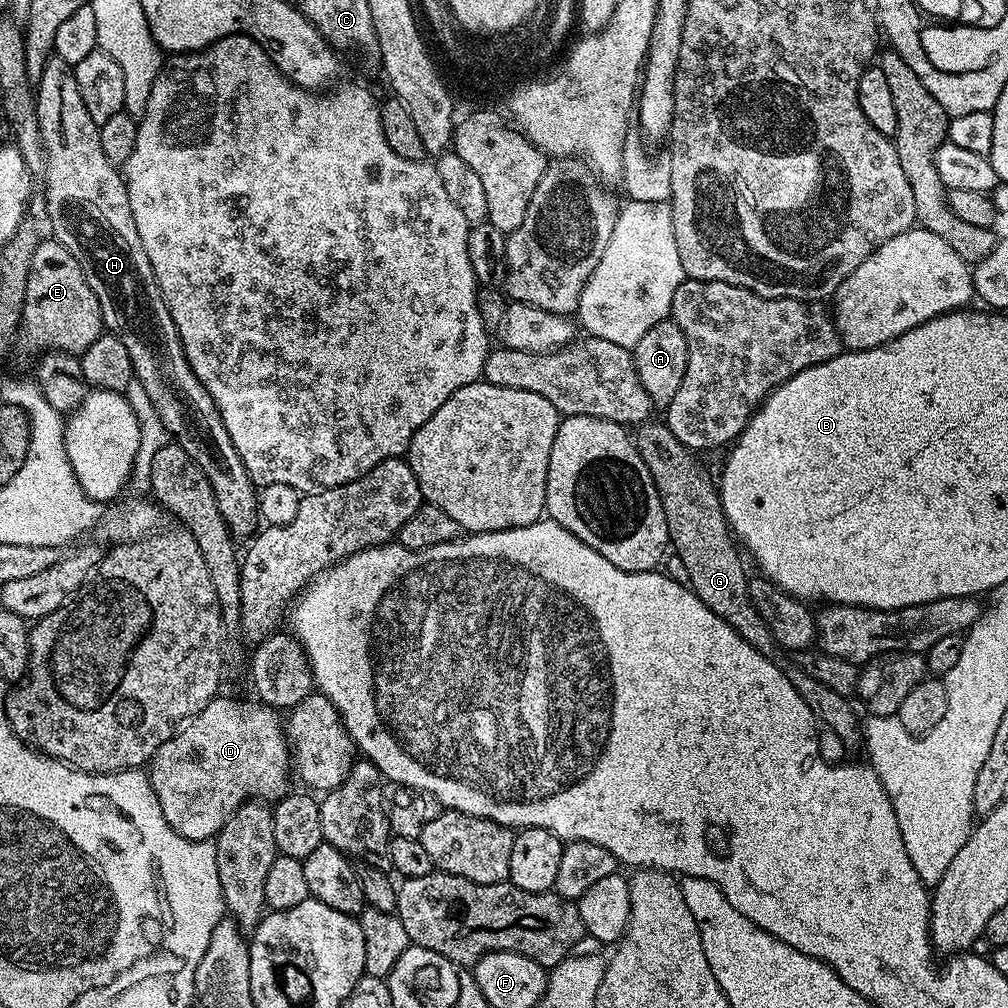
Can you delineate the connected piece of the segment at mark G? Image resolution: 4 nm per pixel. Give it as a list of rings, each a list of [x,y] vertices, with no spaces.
[[[654,421],[642,424],[634,439],[654,478],[659,501],[666,515],[669,543],[686,570],[689,587],[708,609],[718,614],[759,653],[775,657],[777,642],[749,596],[750,578],[735,551],[737,545],[721,509],[719,491],[713,477],[711,480],[707,470],[694,458],[695,453],[674,437],[667,423]]]

